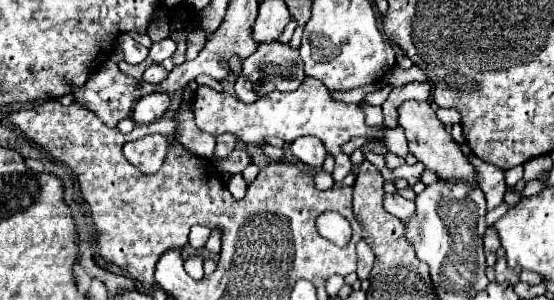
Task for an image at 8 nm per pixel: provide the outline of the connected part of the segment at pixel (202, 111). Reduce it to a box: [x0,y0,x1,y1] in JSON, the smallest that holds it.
[194,78,382,182]

